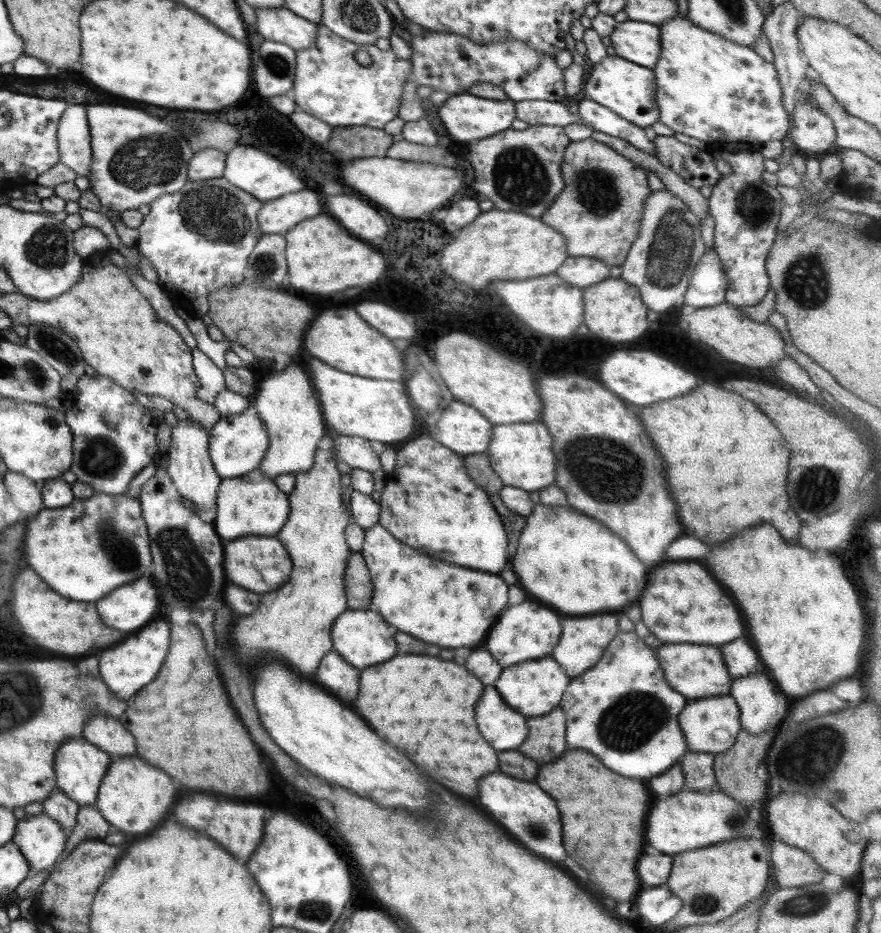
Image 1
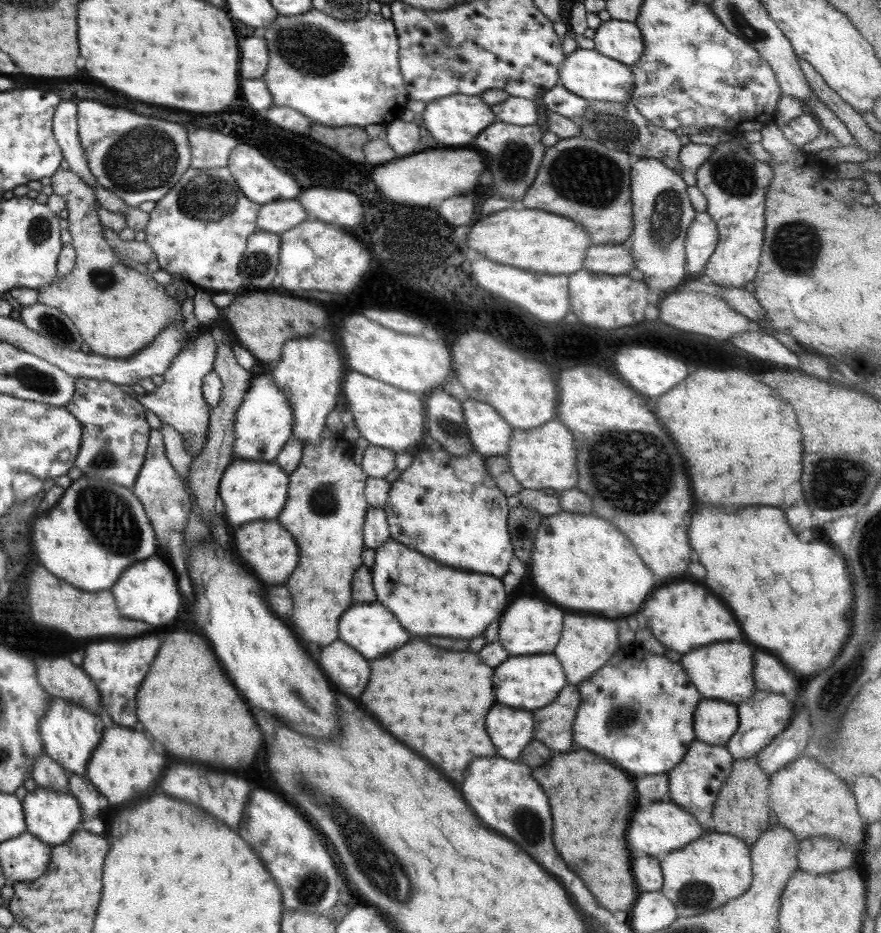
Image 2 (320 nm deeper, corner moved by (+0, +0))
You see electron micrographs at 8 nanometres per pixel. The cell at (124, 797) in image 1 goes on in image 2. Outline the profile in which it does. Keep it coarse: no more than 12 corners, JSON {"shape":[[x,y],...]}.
{"shape":[[102,730],[84,775],[108,804],[147,796],[163,754],[145,734]]}

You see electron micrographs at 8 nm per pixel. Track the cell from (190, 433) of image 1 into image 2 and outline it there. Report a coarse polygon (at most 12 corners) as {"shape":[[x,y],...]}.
{"shape":[[209,327],[176,352],[163,382],[136,395],[182,436],[194,457],[206,441],[201,392],[216,344]]}

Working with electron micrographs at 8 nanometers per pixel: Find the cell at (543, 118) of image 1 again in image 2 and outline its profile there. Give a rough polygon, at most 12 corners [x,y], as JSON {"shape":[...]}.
{"shape":[[510,96],[491,105],[497,121],[508,125],[536,124],[535,103]]}

